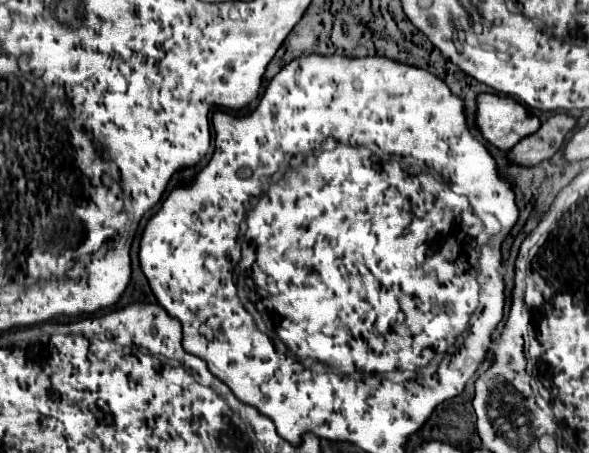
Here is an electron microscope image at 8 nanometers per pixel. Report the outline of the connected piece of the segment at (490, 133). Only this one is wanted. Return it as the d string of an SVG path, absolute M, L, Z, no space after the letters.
M482 93L478 97L476 125L492 145L508 151L520 139L536 133L542 123L516 99L500 93Z

